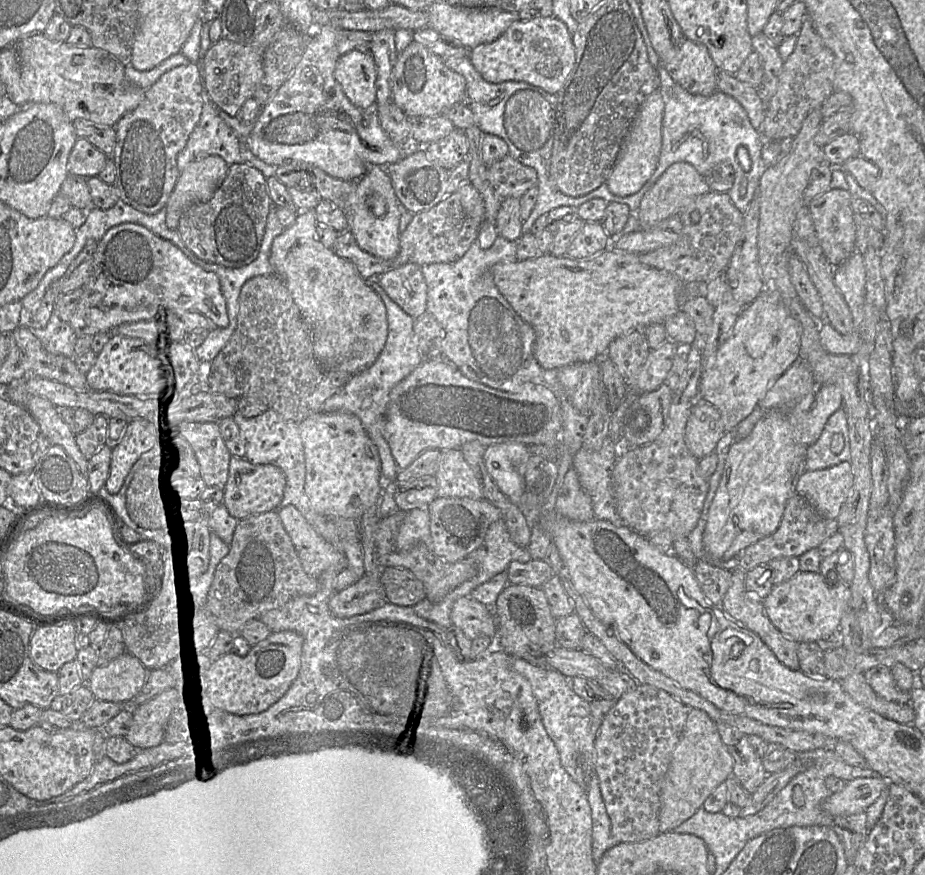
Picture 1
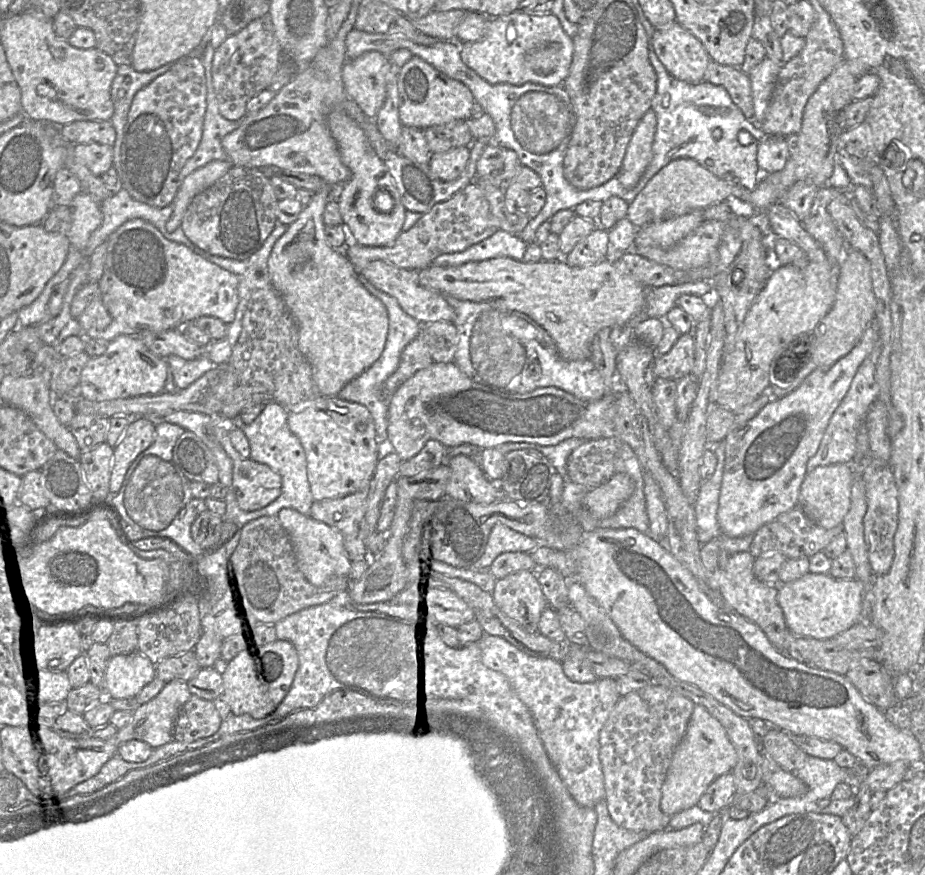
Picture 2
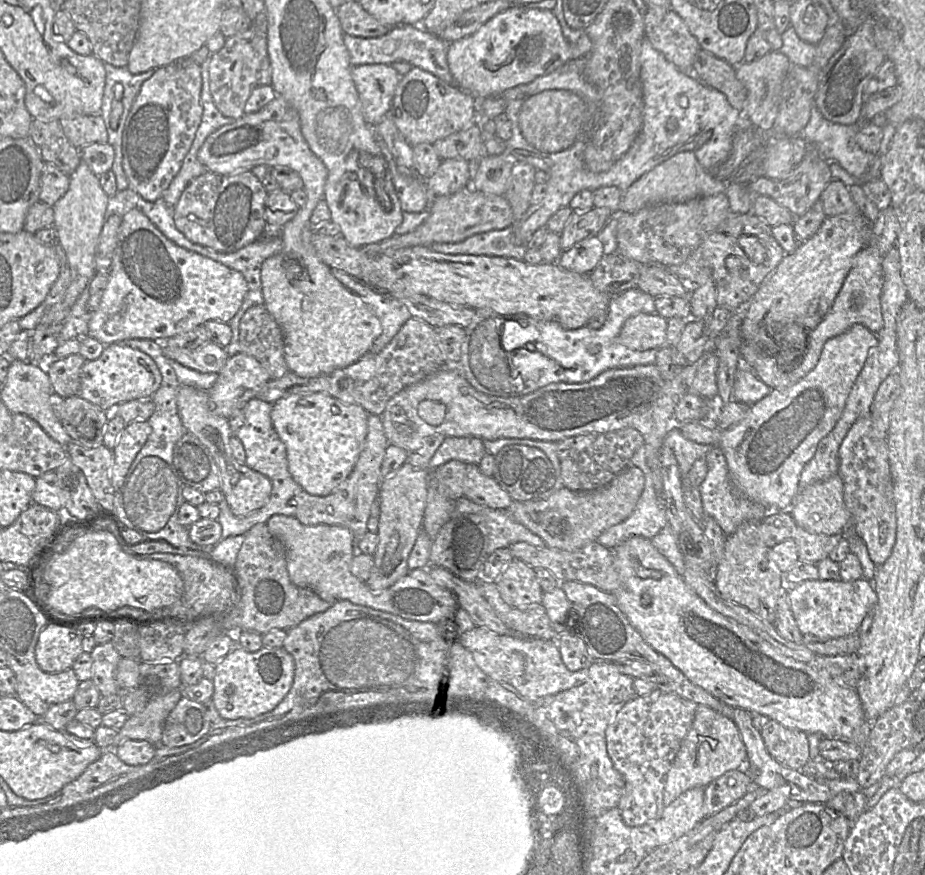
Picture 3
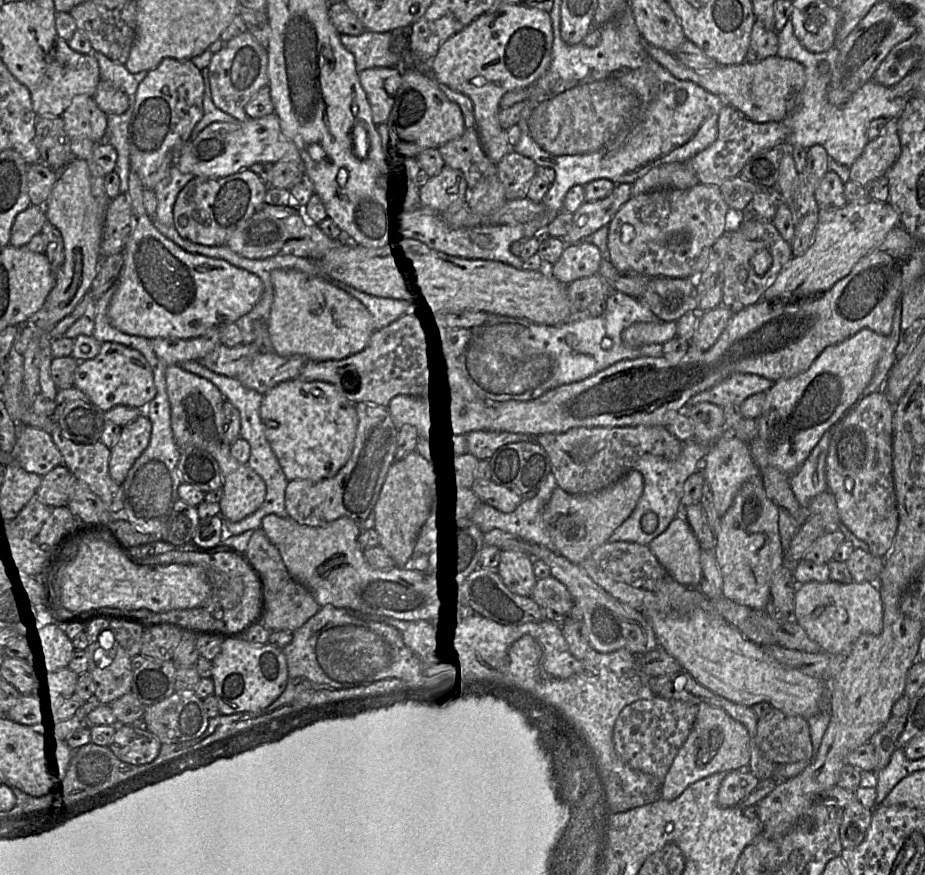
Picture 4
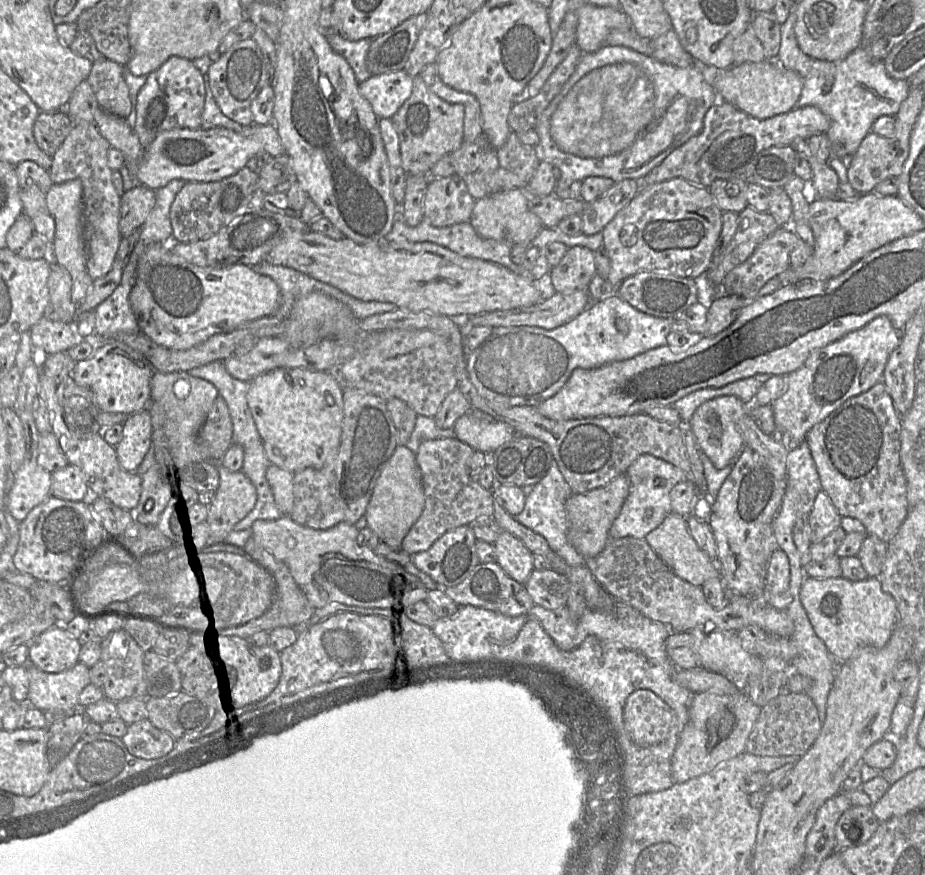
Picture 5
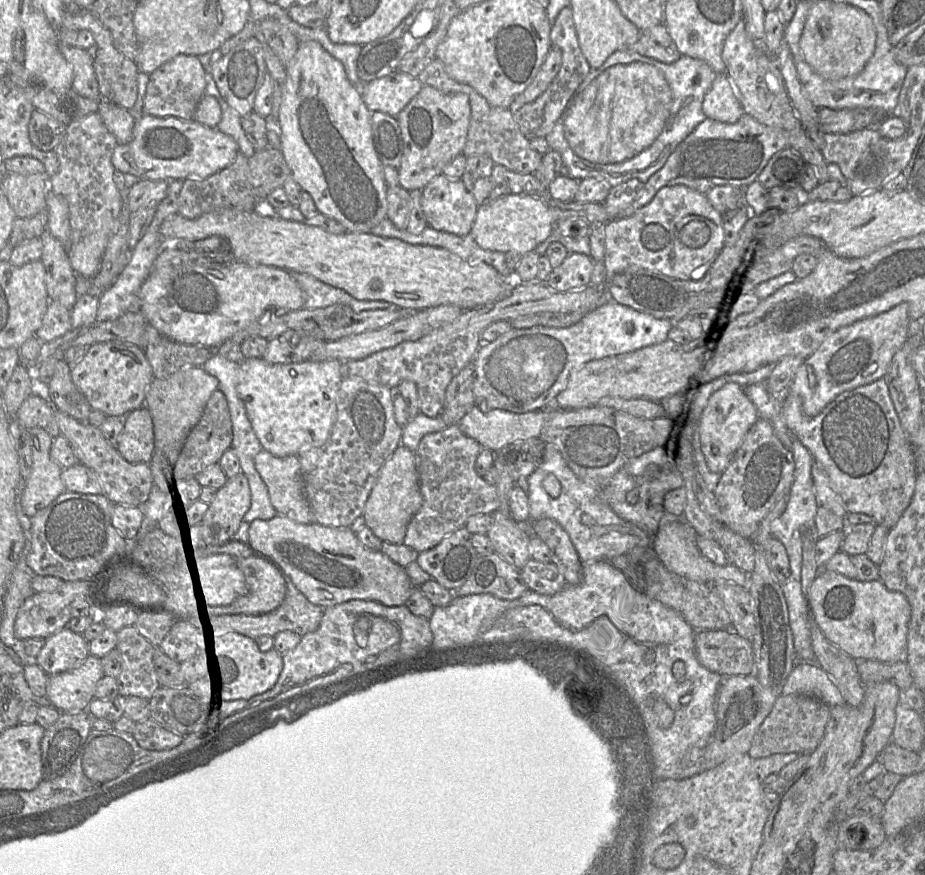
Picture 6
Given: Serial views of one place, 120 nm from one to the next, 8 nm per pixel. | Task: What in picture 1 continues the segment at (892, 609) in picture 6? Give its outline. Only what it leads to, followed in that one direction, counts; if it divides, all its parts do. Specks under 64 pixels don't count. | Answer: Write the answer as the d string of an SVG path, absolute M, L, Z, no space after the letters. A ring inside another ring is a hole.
M798 572L789 580L774 585L762 600L772 624L786 637L801 642L820 642L839 636L841 617L850 597L850 587L843 581L830 582L819 572Z

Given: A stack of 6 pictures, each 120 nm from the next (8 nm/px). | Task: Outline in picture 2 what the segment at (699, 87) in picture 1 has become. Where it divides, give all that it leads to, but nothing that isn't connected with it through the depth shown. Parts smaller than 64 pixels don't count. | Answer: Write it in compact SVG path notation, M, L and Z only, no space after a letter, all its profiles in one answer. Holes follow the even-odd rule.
M678 22L655 29L650 46L674 78L690 84L704 81L711 58L700 40Z

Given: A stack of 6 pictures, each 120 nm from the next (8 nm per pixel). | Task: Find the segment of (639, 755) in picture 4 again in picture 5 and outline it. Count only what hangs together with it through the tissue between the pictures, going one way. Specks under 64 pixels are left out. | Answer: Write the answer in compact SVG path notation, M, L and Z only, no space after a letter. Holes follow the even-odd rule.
M637 690L626 700L624 727L640 746L663 742L670 732L673 718L672 709L650 690Z

